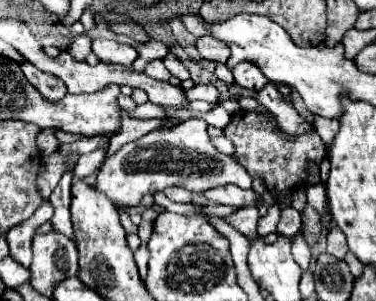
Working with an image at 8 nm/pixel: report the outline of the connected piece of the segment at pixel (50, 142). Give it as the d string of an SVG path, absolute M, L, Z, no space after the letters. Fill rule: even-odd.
M42 129L38 139L36 139L36 145L40 147L42 155L54 153L60 147L60 141L56 139L56 129Z

